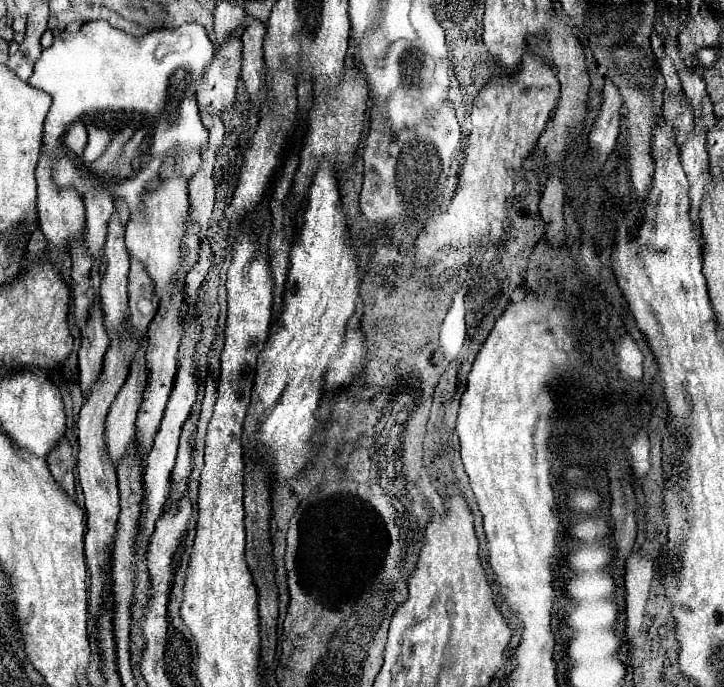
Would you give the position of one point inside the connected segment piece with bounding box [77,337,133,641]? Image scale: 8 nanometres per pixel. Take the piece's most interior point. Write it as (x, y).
(97, 477)

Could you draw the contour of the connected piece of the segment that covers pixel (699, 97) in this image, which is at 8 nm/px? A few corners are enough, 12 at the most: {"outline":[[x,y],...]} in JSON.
{"outline":[[689,69],[679,73],[683,93],[699,115],[705,91],[705,81]]}

